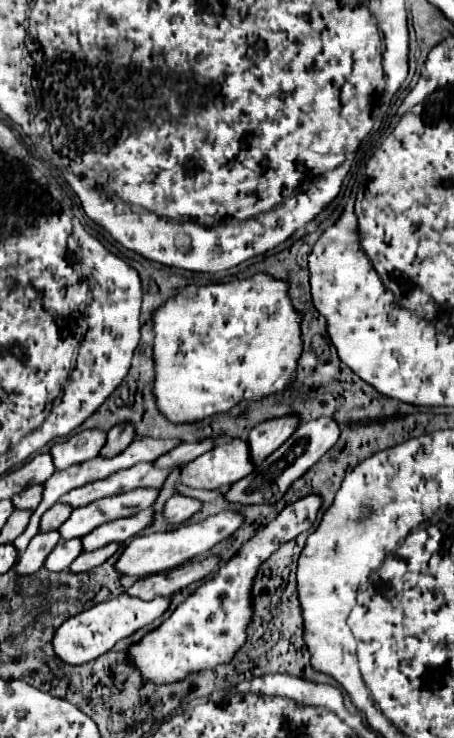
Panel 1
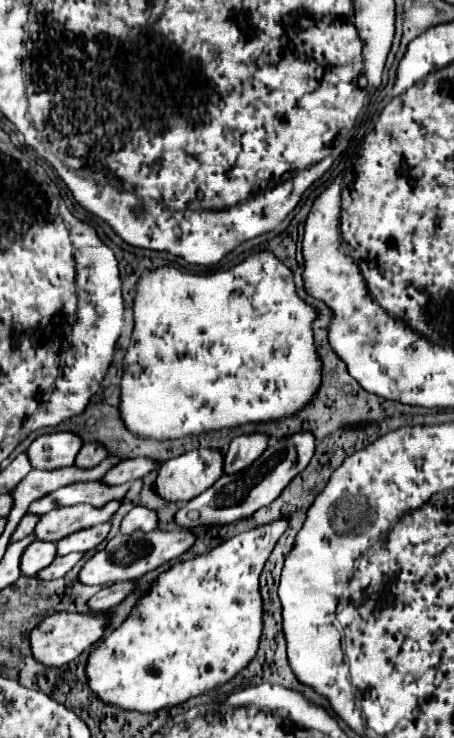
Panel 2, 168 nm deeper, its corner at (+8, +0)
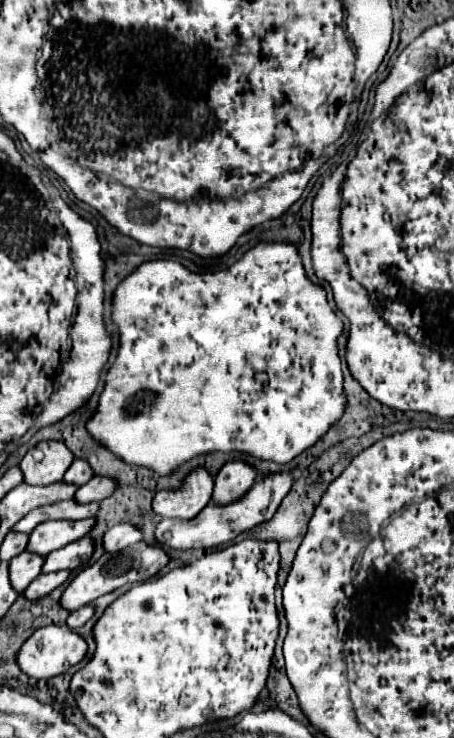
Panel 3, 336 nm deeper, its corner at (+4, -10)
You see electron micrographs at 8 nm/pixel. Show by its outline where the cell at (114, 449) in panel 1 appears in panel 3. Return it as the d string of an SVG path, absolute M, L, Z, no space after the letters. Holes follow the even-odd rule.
M74 459L72 465L68 467L68 473L64 473L64 479L62 479L62 481L80 487L80 485L88 483L88 481L92 479L92 475L94 475L94 473L92 473L92 469L90 469L90 465L88 465L86 461Z

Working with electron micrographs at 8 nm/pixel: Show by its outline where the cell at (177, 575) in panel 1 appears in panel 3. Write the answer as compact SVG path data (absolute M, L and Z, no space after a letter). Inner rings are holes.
M84 605L84 607L76 609L76 611L72 611L72 613L68 615L68 619L66 619L66 627L68 627L68 629L78 629L78 627L82 627L82 625L92 617L92 613L94 613L94 609L92 609L90 605Z

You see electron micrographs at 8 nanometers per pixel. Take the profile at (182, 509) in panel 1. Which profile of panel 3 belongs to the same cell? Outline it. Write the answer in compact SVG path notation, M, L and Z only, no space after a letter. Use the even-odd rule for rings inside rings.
M120 523L120 525L110 527L104 533L102 547L106 551L120 551L120 549L124 549L128 545L138 543L138 541L142 541L142 533L134 525L130 525L130 523Z

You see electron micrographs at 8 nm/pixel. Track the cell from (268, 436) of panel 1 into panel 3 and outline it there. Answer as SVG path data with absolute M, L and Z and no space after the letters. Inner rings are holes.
M230 461L218 471L214 479L214 493L212 501L214 503L234 503L244 495L244 491L250 491L254 485L256 471L244 463L244 461Z

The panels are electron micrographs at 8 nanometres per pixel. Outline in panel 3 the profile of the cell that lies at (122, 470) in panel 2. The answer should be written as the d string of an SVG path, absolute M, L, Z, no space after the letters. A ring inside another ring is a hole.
M92 477L86 485L78 487L74 499L78 503L100 503L106 497L110 497L116 489L116 483L112 483L112 479L108 477Z

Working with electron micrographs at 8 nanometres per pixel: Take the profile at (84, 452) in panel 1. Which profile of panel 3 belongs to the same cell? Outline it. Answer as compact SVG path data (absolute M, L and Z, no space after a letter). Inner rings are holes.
M40 441L36 443L18 463L24 483L48 485L62 481L62 475L74 461L74 455L62 441Z

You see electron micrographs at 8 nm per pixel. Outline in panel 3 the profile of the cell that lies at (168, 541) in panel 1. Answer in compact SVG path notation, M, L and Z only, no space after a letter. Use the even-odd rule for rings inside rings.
M144 541L132 545L132 547L126 547L118 553L104 553L96 563L88 565L86 569L82 569L70 583L68 587L64 589L62 597L60 597L60 605L66 609L66 611L74 611L82 605L88 605L90 601L98 599L100 595L106 595L126 583L138 583L138 581L146 581L150 579L152 575L156 575L164 565L168 563L168 555L160 549L160 547L150 547L146 545Z

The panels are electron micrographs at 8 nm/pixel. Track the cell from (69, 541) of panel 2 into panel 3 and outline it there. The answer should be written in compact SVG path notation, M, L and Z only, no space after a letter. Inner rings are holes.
M90 537L78 539L76 543L68 543L68 547L62 547L60 551L52 551L48 557L44 557L44 567L42 573L52 573L52 571L74 571L80 565L88 563L94 551L94 543Z

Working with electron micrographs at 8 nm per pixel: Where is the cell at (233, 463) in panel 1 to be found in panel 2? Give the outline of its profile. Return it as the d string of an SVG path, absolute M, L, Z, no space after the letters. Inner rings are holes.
M194 449L176 459L168 459L162 463L156 479L156 491L166 501L172 503L188 503L204 489L210 489L224 475L224 451L222 449Z

